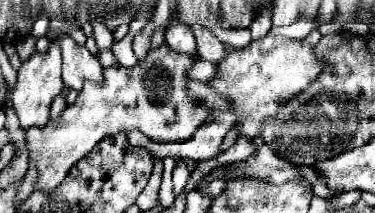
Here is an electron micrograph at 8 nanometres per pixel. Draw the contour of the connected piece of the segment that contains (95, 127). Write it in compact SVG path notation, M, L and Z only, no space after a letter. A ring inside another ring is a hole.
M161 44L155 50L147 52L147 58L139 60L133 68L103 68L103 80L101 82L85 82L83 90L79 92L77 100L73 104L69 104L55 120L49 120L47 126L33 126L31 130L27 130L25 134L25 146L29 150L29 160L35 160L37 168L39 168L39 180L37 180L37 190L53 190L71 170L71 166L81 160L85 154L89 154L93 150L93 146L113 134L119 132L129 132L133 128L141 130L147 138L151 138L153 142L179 142L179 140L189 140L195 130L207 120L209 116L209 108L195 100L189 94L189 76L187 70L193 66L193 62L197 60L197 56L191 54L179 54L171 48L167 48L167 44Z

